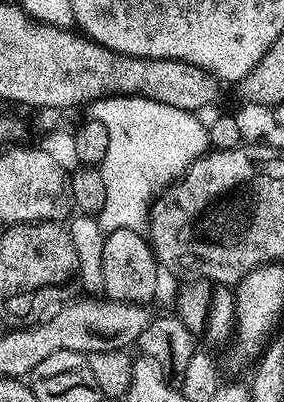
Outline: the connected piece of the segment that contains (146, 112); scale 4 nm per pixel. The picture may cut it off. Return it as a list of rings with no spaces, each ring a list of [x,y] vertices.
[[[139,96],[104,97],[101,101],[93,102],[88,112],[93,120],[104,123],[108,131],[108,155],[104,155],[100,166],[104,175],[104,207],[96,214],[100,227],[105,234],[121,229],[145,230],[154,198],[162,190],[169,189],[193,161],[207,152],[210,140],[206,125],[201,121],[201,116]]]

